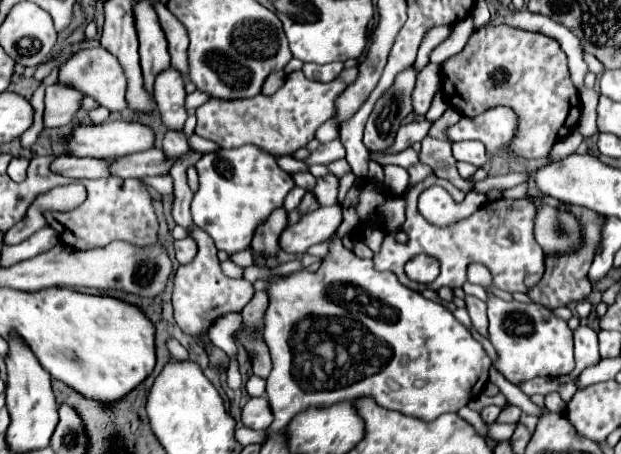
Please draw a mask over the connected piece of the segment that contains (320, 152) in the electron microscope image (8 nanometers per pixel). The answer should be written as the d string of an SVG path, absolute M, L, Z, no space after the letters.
M335 139L335 141L329 141L325 145L319 145L303 163L307 167L311 167L311 165L329 165L331 161L337 161L337 159L343 159L343 157L345 157L345 149L343 149L341 141Z

